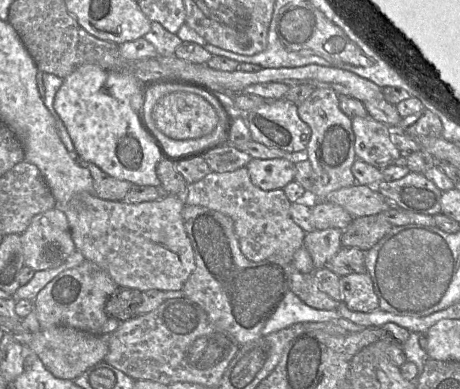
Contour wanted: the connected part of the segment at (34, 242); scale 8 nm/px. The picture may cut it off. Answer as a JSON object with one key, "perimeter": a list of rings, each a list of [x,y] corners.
{"perimeter":[[[57,207],[35,215],[21,241],[24,264],[36,272],[61,266],[76,251],[67,216]]]}

